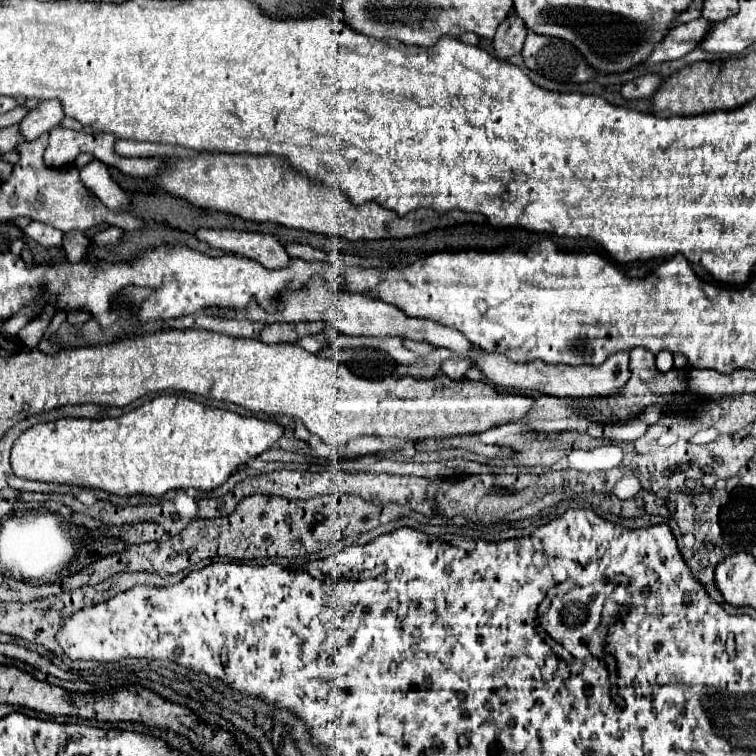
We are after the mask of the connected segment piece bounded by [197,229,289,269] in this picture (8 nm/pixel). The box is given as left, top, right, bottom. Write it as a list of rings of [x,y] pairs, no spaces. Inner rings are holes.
[[[199,229],[197,239],[209,243],[215,249],[255,259],[269,269],[281,269],[289,261],[289,255],[285,253],[279,239],[267,233],[247,233],[235,229]]]

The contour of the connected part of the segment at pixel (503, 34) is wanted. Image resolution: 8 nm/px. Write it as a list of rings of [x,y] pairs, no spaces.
[[[511,11],[507,15],[507,19],[499,25],[497,35],[493,39],[497,57],[507,59],[507,57],[519,53],[523,49],[525,35],[527,35],[527,27],[523,25],[523,21],[519,21],[519,17],[515,17],[515,11]]]

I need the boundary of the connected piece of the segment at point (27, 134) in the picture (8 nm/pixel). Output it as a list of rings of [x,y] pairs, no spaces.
[[[41,101],[21,121],[21,137],[27,141],[33,141],[39,135],[51,131],[55,125],[59,125],[63,117],[65,117],[65,113],[63,113],[63,107],[59,105],[59,101]]]

